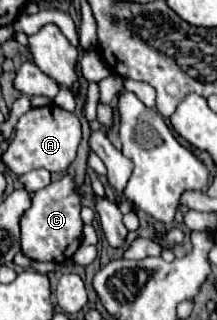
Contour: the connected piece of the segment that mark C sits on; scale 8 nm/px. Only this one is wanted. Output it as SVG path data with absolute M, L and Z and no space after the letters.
M63 176L57 182L51 182L47 188L41 188L31 196L31 208L21 216L21 252L37 262L63 262L69 260L75 250L81 244L81 226L83 220L79 216L81 212L81 198L73 188L71 176Z

